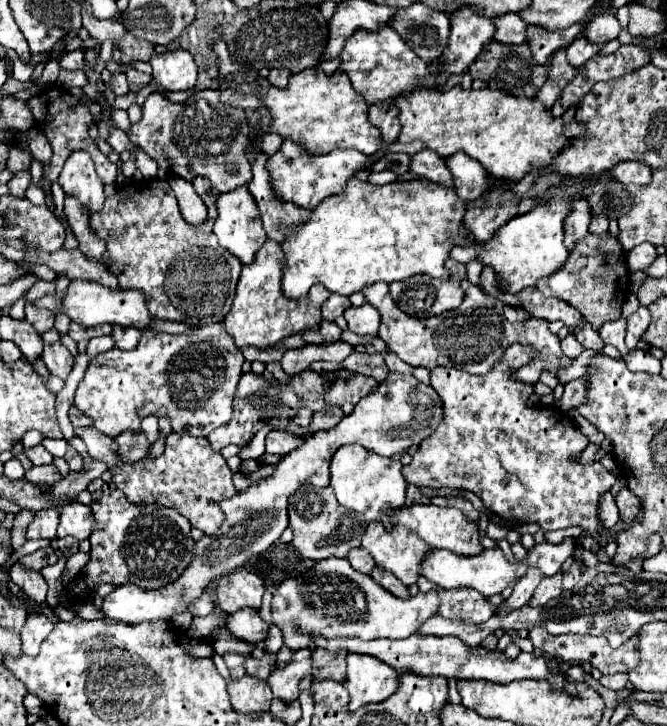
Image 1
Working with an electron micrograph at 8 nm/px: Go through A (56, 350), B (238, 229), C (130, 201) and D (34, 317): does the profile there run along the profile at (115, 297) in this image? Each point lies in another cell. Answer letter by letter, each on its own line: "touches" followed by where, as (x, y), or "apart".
A: apart
B: apart
C: touches (144, 297)
D: touches (42, 309)

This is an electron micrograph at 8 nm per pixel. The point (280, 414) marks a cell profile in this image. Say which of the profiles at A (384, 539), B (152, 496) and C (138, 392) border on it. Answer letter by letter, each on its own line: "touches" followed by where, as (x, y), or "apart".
A: apart
B: touches (211, 445)
C: touches (232, 407)

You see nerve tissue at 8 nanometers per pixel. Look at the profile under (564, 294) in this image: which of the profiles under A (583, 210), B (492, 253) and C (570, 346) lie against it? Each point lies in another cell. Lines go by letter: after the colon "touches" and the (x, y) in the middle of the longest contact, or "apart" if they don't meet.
A: touches (577, 242)
B: touches (553, 272)
C: apart

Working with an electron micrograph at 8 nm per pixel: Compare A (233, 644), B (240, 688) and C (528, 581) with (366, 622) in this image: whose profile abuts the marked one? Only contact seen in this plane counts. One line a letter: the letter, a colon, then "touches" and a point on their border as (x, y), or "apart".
A: apart
B: apart
C: apart

